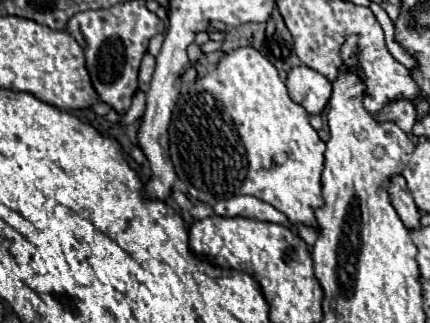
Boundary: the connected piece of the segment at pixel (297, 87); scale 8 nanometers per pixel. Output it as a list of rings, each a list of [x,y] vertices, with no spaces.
[[[301,65],[287,75],[289,97],[309,115],[321,115],[331,97],[331,83],[317,71]]]

